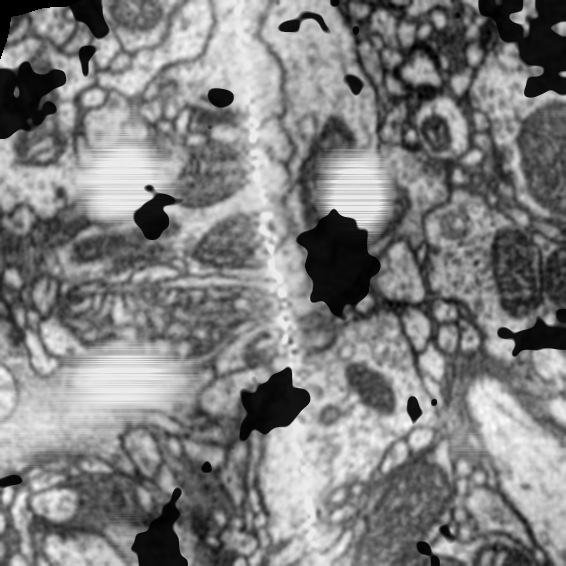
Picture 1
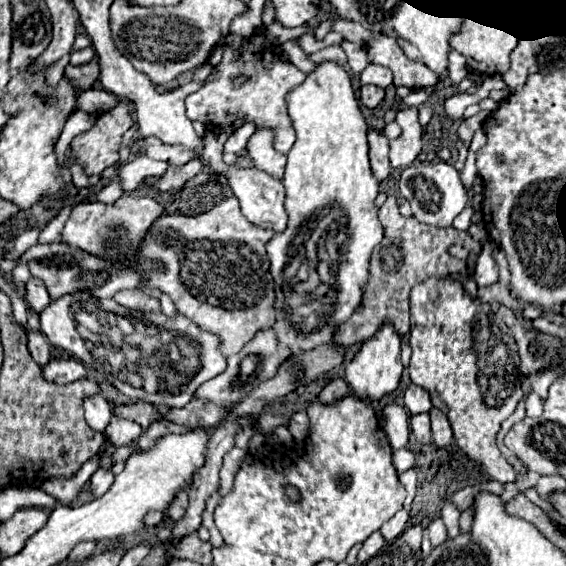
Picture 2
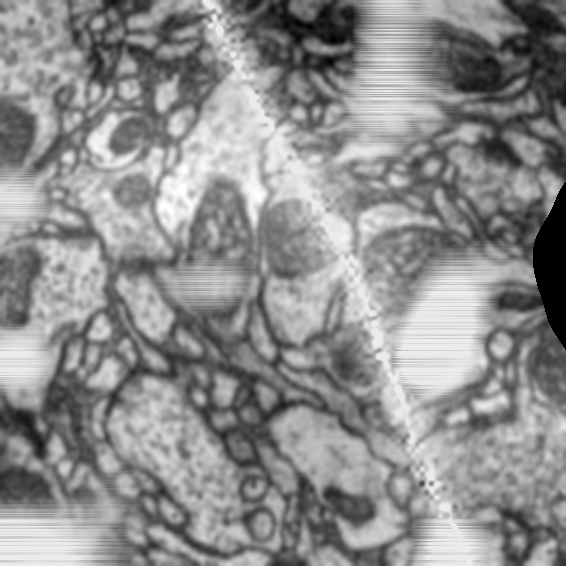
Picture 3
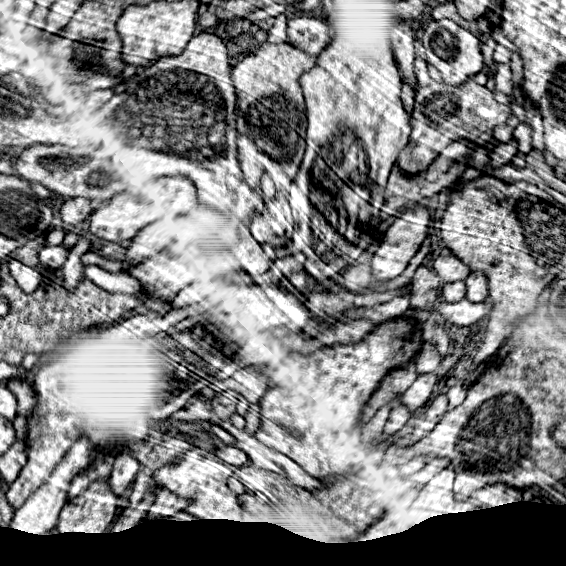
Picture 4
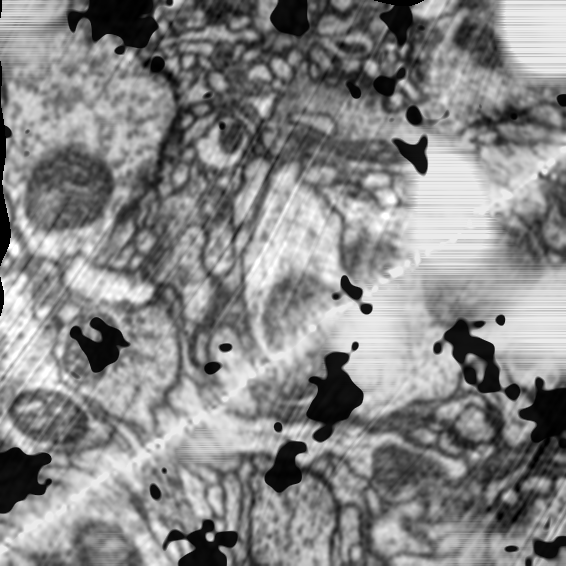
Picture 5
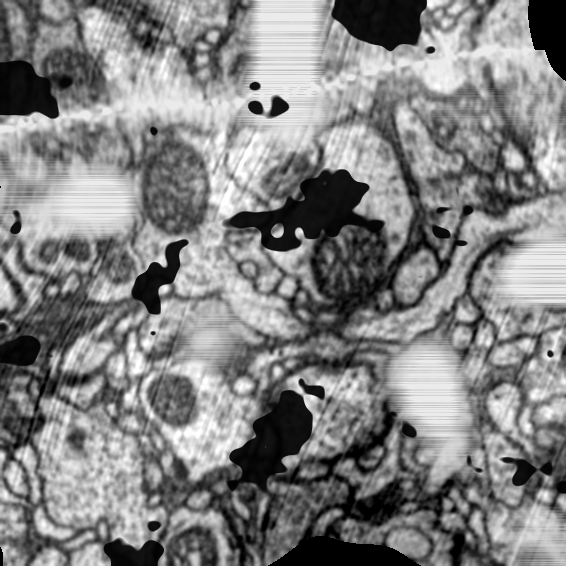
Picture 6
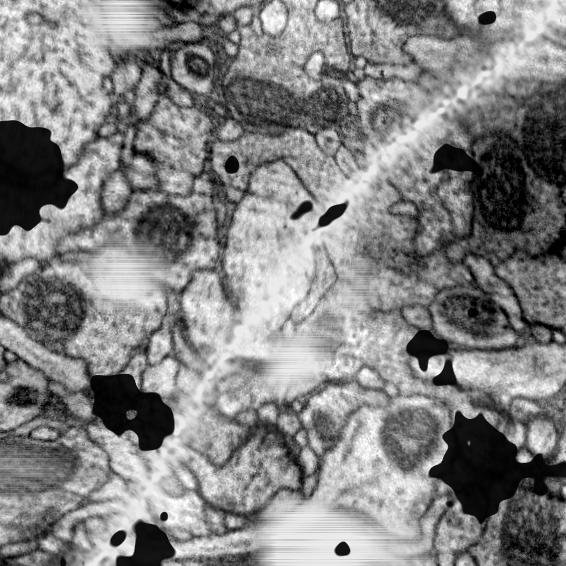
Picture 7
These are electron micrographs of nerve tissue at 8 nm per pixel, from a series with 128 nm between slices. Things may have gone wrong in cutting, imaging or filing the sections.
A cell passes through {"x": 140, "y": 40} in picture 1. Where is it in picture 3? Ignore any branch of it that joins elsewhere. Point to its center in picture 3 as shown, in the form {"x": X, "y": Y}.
{"x": 447, "y": 59}

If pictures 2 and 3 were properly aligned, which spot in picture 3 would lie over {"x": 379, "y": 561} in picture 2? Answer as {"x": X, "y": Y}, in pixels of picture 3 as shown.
{"x": 108, "y": 493}

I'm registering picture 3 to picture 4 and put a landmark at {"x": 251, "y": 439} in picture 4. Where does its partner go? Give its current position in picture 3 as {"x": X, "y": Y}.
{"x": 283, "y": 547}

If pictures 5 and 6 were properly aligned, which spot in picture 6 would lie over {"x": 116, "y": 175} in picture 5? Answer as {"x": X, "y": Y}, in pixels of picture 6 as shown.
{"x": 535, "y": 101}

